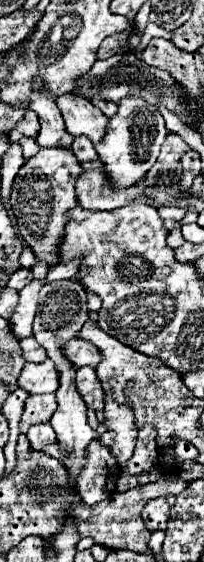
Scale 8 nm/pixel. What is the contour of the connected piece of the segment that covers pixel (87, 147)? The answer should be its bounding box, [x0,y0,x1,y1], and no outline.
[73,138,97,160]

